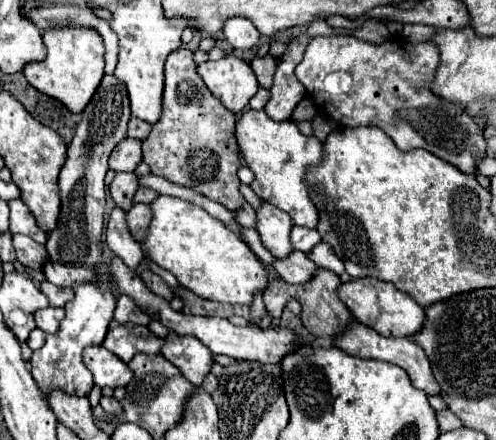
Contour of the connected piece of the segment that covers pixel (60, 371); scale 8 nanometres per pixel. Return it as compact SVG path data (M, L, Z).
M99 275L97 279L99 279L97 287L89 283L75 287L75 299L65 305L67 313L65 313L65 319L61 321L57 335L45 335L43 347L33 351L33 357L29 361L31 375L37 387L41 389L43 399L47 399L53 389L61 389L61 391L67 391L69 395L79 395L79 397L89 395L89 391L93 389L93 375L83 365L81 353L85 347L103 343L107 335L107 327L115 311L115 295L111 293L109 285Z

